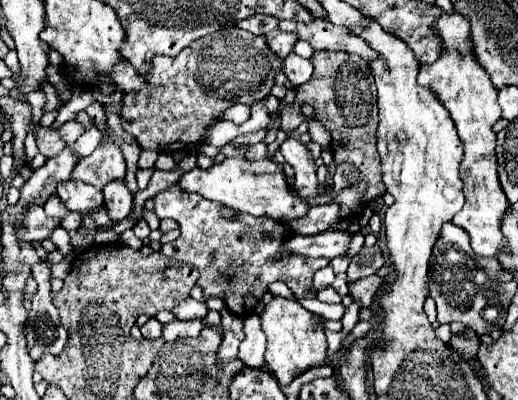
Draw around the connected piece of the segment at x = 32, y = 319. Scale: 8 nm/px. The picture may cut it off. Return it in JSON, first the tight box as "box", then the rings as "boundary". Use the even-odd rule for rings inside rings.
{"box":[26,250,68,361],"boundary":[[[55,250],[48,253],[46,259],[42,259],[38,265],[32,267],[32,277],[38,283],[38,291],[32,299],[32,309],[28,311],[26,321],[26,339],[28,339],[28,351],[34,361],[38,361],[42,355],[52,353],[58,355],[64,351],[68,333],[58,321],[58,311],[52,305],[50,299],[50,265],[62,262],[62,255]]]}

